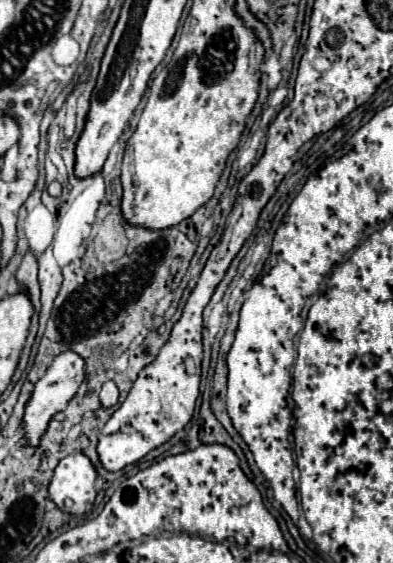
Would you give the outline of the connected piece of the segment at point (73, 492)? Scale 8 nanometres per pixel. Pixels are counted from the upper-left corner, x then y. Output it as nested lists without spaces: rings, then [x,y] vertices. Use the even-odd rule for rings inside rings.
[[[72,453],[64,457],[54,469],[48,493],[50,499],[66,513],[82,515],[92,509],[96,499],[96,469],[84,453]]]

